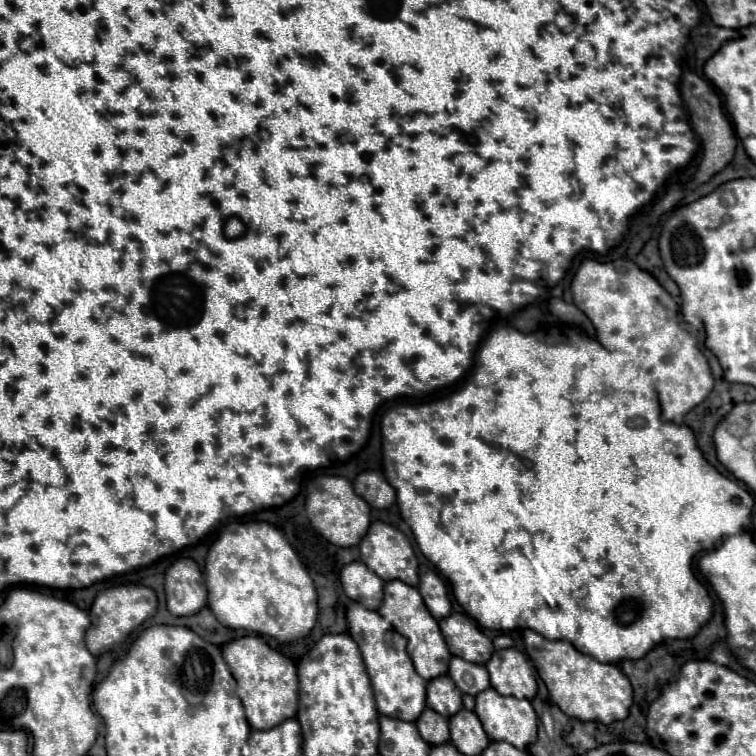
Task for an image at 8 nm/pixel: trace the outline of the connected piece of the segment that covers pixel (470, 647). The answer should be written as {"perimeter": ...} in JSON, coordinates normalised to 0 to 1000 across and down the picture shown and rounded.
{"perimeter":[[[597,812],[581,820],[586,844],[599,868],[618,876],[644,878],[652,865],[652,849],[634,833],[634,828],[615,812]]]}

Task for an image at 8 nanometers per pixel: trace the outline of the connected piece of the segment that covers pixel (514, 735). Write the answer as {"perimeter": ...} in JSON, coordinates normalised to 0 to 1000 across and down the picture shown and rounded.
{"perimeter":[[[652,910],[639,913],[628,926],[631,926],[628,944],[634,947],[644,974],[649,979],[676,981],[687,992],[694,992],[700,984],[705,984],[710,979],[710,944],[700,926],[687,926],[681,921],[663,921]]]}

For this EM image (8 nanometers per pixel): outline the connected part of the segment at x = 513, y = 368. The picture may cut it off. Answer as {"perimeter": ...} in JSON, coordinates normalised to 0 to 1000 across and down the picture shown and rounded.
{"perimeter":[[[665,431],[665,434],[657,434],[652,437],[644,450],[636,455],[636,463],[631,466],[628,471],[628,489],[626,495],[618,500],[618,505],[599,516],[599,529],[597,529],[597,521],[591,521],[589,526],[581,526],[581,529],[573,529],[573,532],[562,532],[562,534],[528,534],[528,537],[520,537],[517,542],[509,545],[507,556],[504,556],[504,571],[507,571],[507,619],[509,619],[509,632],[512,638],[522,646],[525,651],[525,667],[528,667],[528,675],[530,675],[530,683],[533,688],[544,696],[546,706],[549,706],[549,714],[557,725],[557,730],[562,733],[565,741],[570,741],[578,754],[594,767],[597,778],[599,778],[599,788],[602,794],[612,802],[612,807],[626,817],[631,820],[631,825],[636,831],[644,831],[644,833],[684,833],[684,831],[702,831],[713,839],[718,839],[721,844],[731,844],[731,847],[750,847],[755,849],[766,862],[771,865],[779,865],[784,870],[790,870],[792,876],[806,876],[806,878],[816,878],[821,873],[829,873],[829,870],[851,870],[866,852],[872,852],[874,847],[880,844],[914,844],[919,841],[919,836],[925,833],[927,825],[933,825],[938,817],[940,817],[940,810],[943,810],[943,796],[938,791],[938,783],[935,778],[922,770],[919,759],[917,759],[917,738],[919,733],[925,733],[927,728],[933,725],[943,725],[948,722],[959,709],[970,709],[975,704],[980,704],[985,696],[993,693],[993,677],[996,677],[996,669],[999,669],[999,661],[996,656],[983,648],[975,638],[967,638],[962,630],[954,630],[927,601],[927,595],[922,593],[922,585],[919,585],[919,577],[914,571],[914,566],[899,558],[899,556],[890,556],[890,558],[882,558],[877,556],[874,550],[874,532],[872,532],[872,519],[869,519],[869,511],[872,505],[864,503],[861,492],[856,492],[848,479],[843,476],[845,474],[845,463],[816,463],[816,466],[808,466],[808,463],[800,463],[790,450],[763,439],[763,437],[745,437],[745,442],[739,444],[742,450],[737,452],[726,452],[726,447],[721,447],[718,442],[692,442],[681,434],[673,434],[673,431]]]}

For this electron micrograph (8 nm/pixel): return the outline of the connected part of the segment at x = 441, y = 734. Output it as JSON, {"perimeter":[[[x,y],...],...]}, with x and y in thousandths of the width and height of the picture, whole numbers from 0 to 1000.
{"perimeter":[[[565,937],[549,958],[554,963],[557,976],[570,987],[581,987],[581,981],[594,979],[591,952],[583,944],[575,944],[575,939],[570,939],[570,937]]]}

